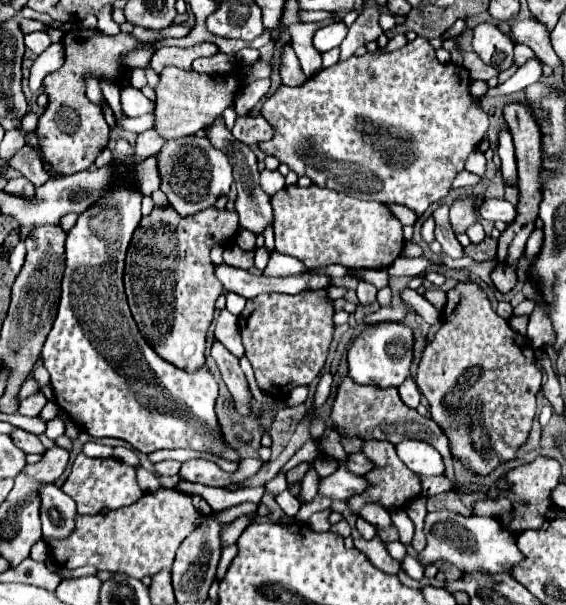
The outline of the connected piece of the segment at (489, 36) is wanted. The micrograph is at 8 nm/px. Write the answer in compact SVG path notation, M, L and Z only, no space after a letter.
M478 24L474 28L472 46L482 62L496 68L498 72L508 70L514 62L514 42L494 24Z

